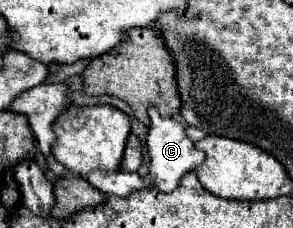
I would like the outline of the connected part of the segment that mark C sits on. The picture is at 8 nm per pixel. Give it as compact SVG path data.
M155 107L151 109L151 127L147 137L147 147L151 155L151 163L149 163L151 183L161 193L173 193L179 187L183 175L197 171L197 167L201 167L205 161L205 155L197 151L193 141L187 137L185 127L175 119L163 119Z

